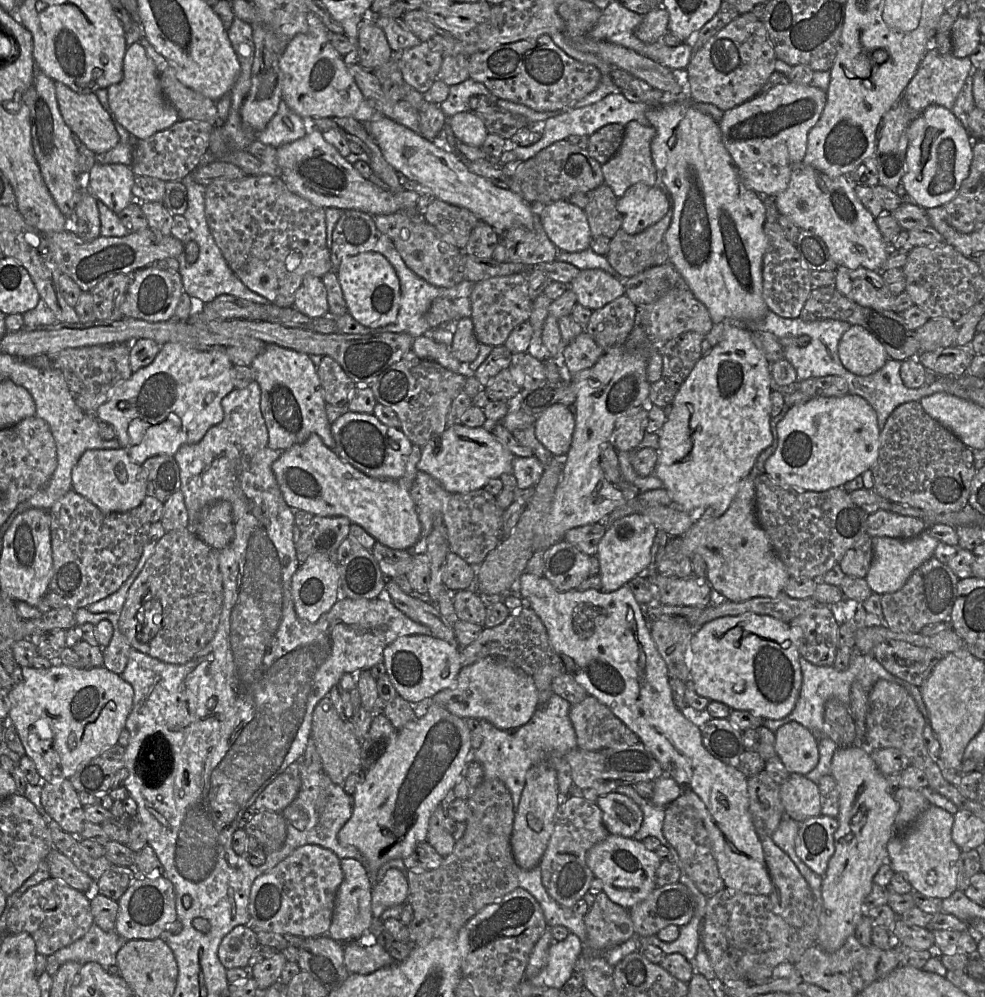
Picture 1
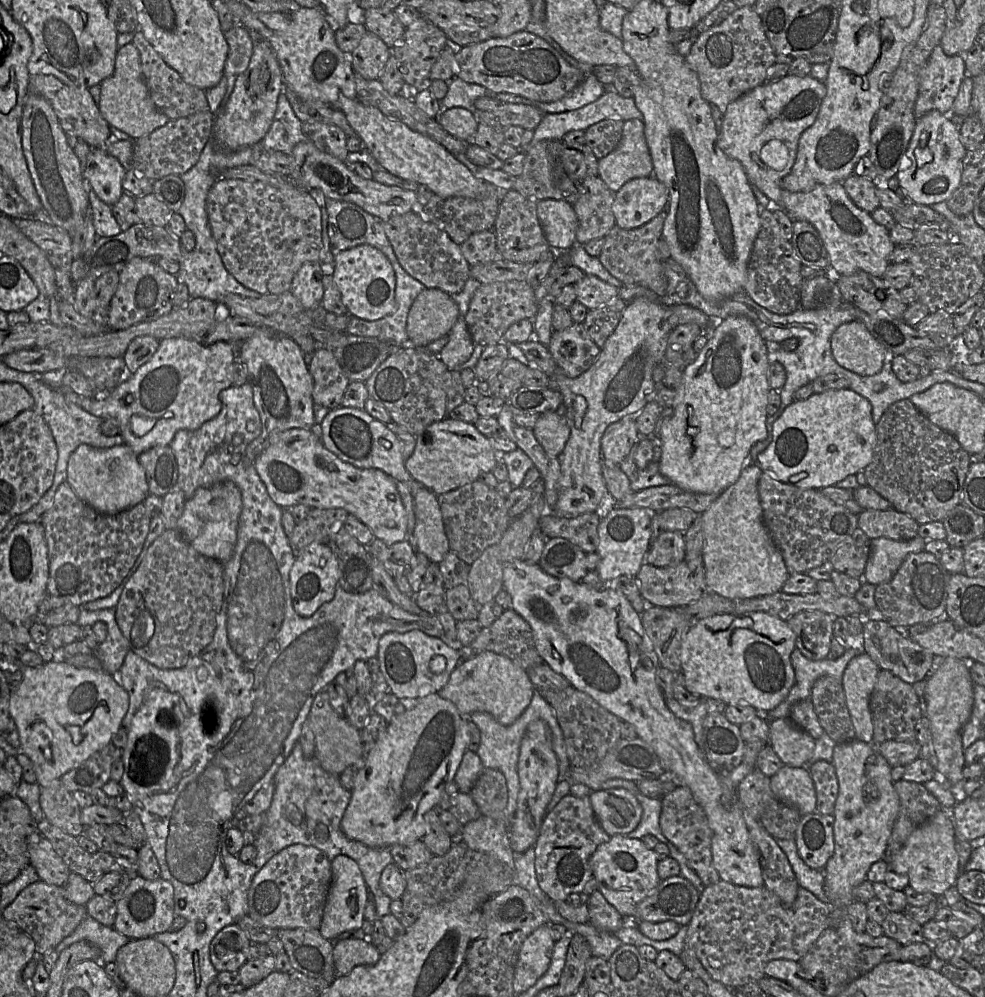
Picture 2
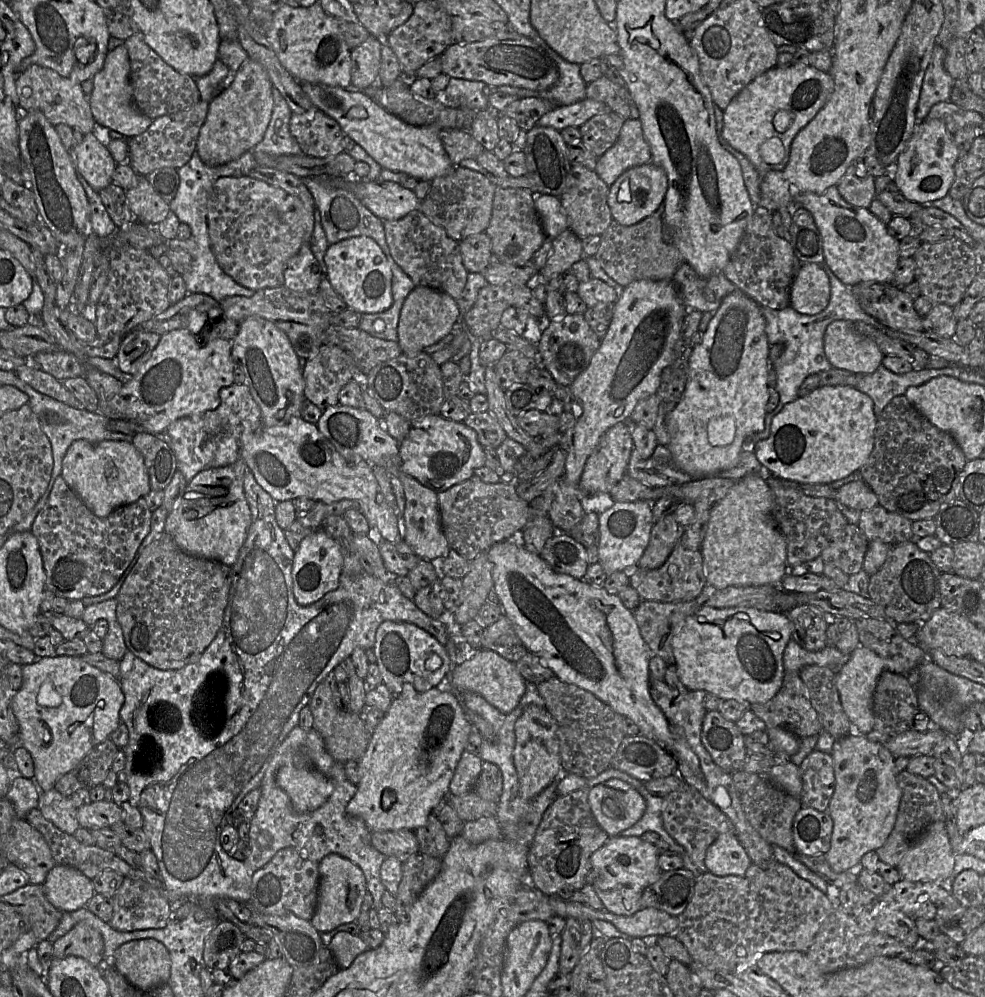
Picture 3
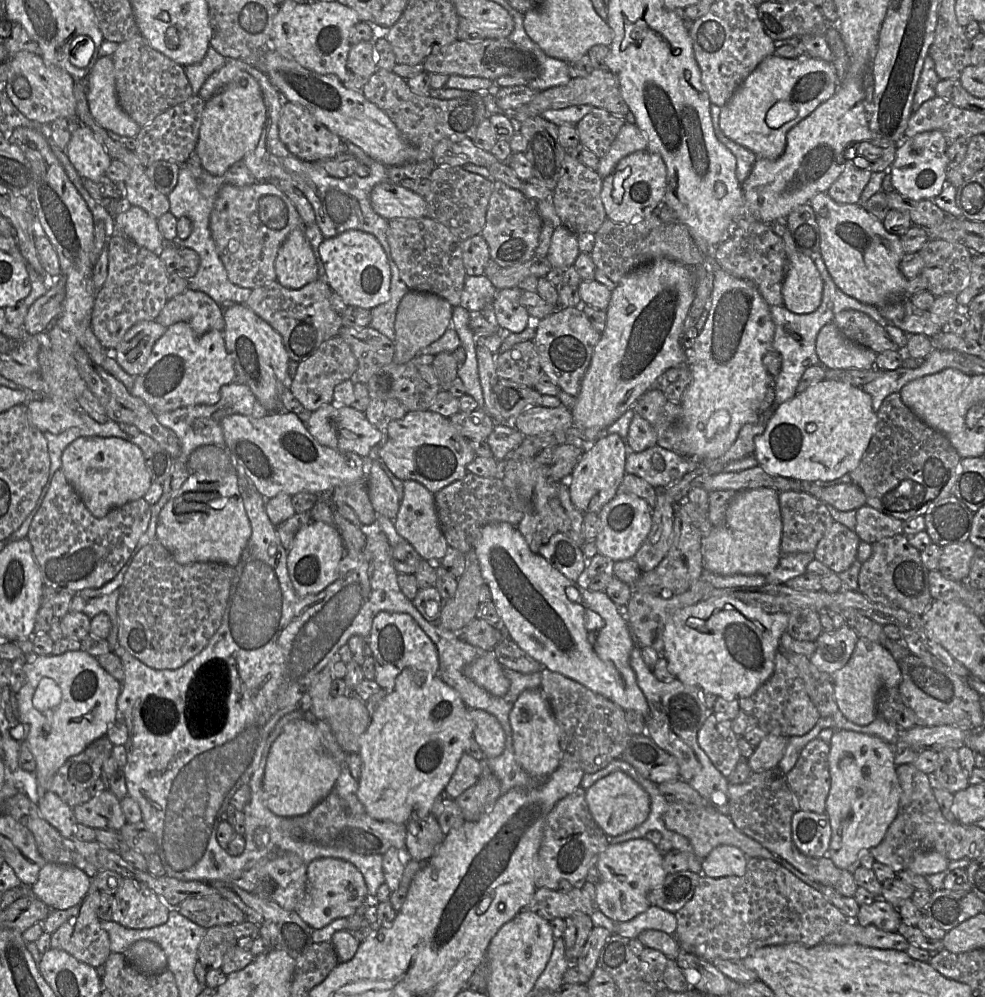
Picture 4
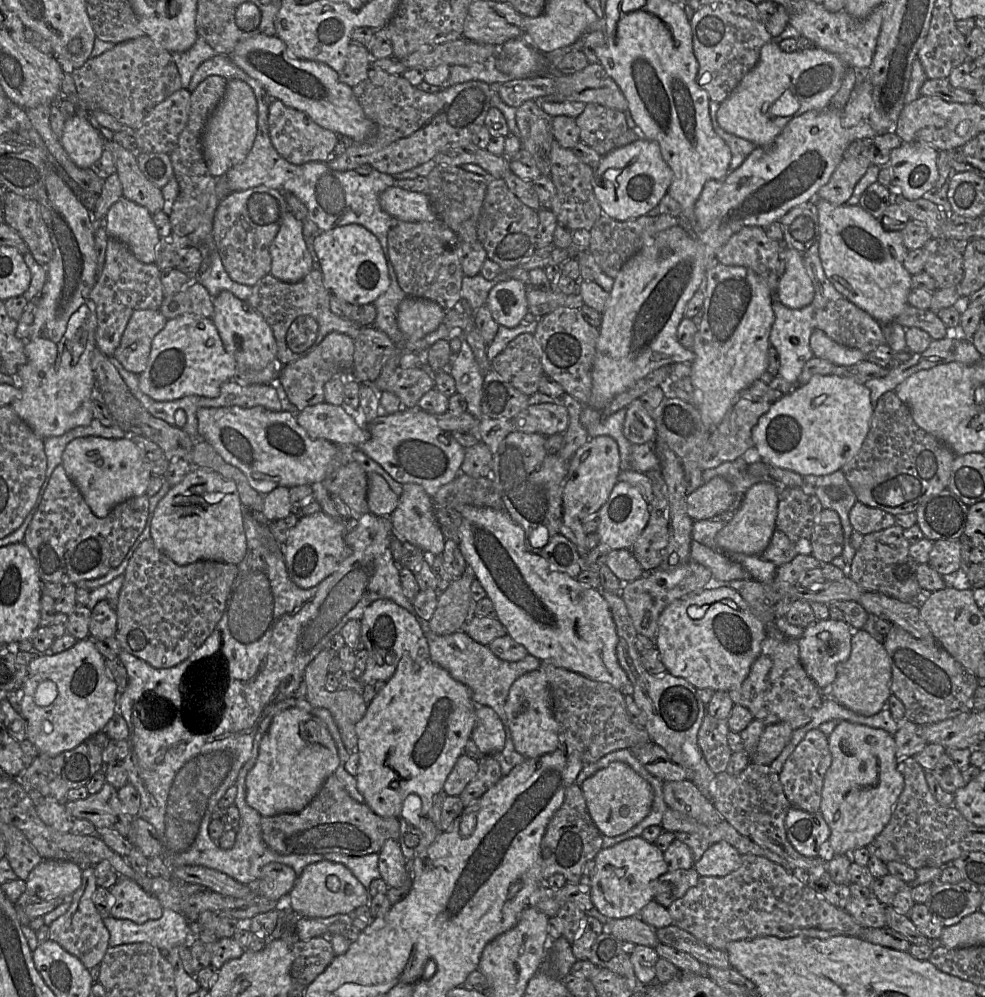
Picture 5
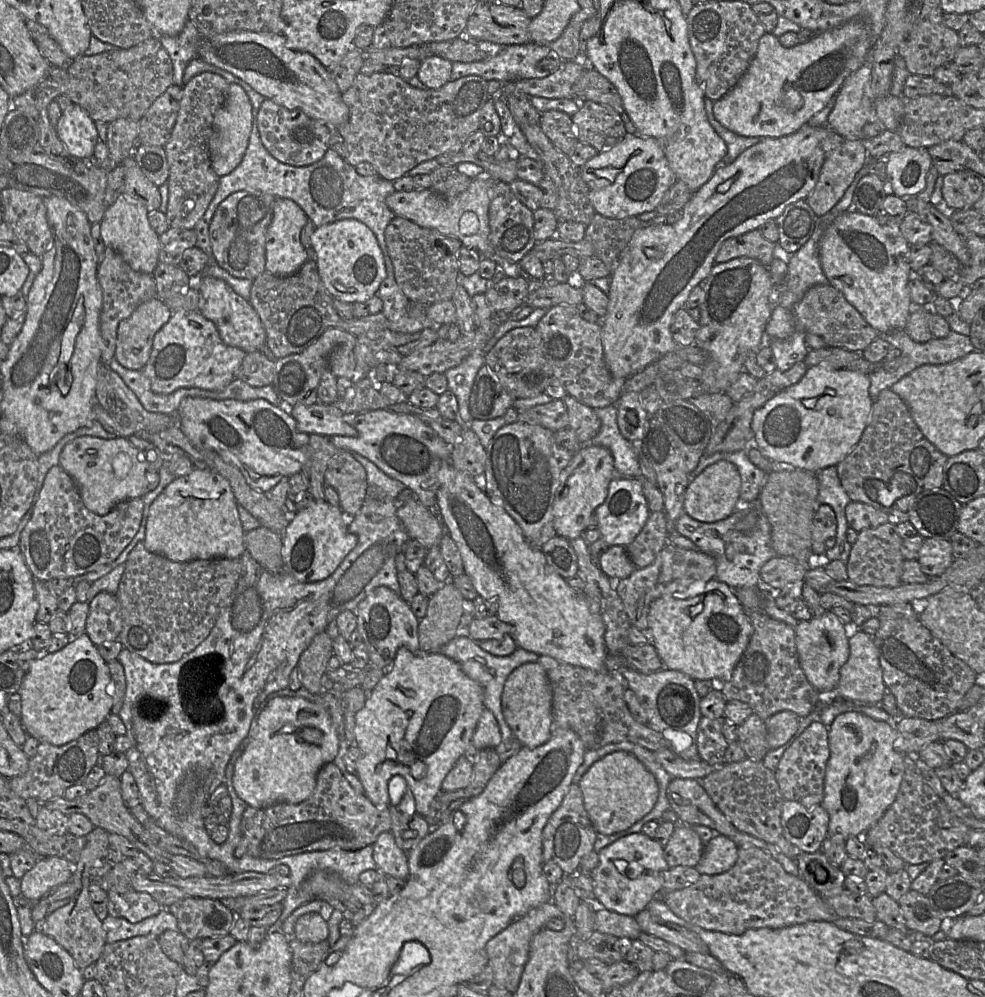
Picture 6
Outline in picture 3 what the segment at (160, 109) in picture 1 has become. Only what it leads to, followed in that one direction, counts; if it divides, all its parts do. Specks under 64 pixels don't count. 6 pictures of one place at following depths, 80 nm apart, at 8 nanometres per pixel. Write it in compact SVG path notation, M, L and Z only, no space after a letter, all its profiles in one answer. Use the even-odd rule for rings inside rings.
M121 45L107 53L103 68L93 77L93 91L89 103L98 126L115 130L126 137L135 137L146 131L153 120L139 112L133 105L129 77L128 51L124 45Z

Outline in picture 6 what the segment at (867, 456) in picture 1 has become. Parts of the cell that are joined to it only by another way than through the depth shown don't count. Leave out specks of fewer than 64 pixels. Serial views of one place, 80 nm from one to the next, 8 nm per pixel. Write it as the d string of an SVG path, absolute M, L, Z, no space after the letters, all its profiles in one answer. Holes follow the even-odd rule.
M823 366L807 368L799 382L776 394L754 412L753 446L778 468L797 468L818 472L841 462L859 442L868 424L873 402L869 394L870 377L849 369L831 369Z

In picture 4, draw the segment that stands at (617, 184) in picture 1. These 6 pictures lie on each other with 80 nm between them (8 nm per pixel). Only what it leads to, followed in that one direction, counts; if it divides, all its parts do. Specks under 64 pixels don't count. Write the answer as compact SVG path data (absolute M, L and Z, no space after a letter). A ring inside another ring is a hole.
M626 122L612 143L608 153L600 158L597 172L605 178L609 176L621 159L636 151L647 150L648 143L636 124Z

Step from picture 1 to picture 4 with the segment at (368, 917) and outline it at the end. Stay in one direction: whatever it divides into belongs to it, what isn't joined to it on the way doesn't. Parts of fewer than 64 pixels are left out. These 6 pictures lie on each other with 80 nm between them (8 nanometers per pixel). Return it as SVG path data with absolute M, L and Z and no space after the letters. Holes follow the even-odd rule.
M325 857L307 866L307 892L297 914L313 929L327 926L338 918L352 916L368 896L368 889L360 870L352 863Z

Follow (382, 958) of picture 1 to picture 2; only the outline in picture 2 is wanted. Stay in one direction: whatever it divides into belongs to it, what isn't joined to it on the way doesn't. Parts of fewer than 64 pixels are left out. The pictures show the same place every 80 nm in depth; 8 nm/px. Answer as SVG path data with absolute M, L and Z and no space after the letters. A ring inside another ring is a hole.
M347 938L334 943L333 958L337 975L346 975L358 965L374 965L381 955L369 938Z

